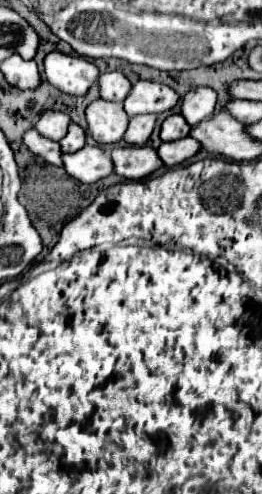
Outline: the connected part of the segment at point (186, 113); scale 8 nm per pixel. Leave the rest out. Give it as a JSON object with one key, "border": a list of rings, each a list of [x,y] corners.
{"border":[[[205,86],[191,88],[181,98],[181,114],[189,124],[197,124],[205,116],[213,114],[215,102],[217,102],[217,94],[213,88],[205,88]]]}

